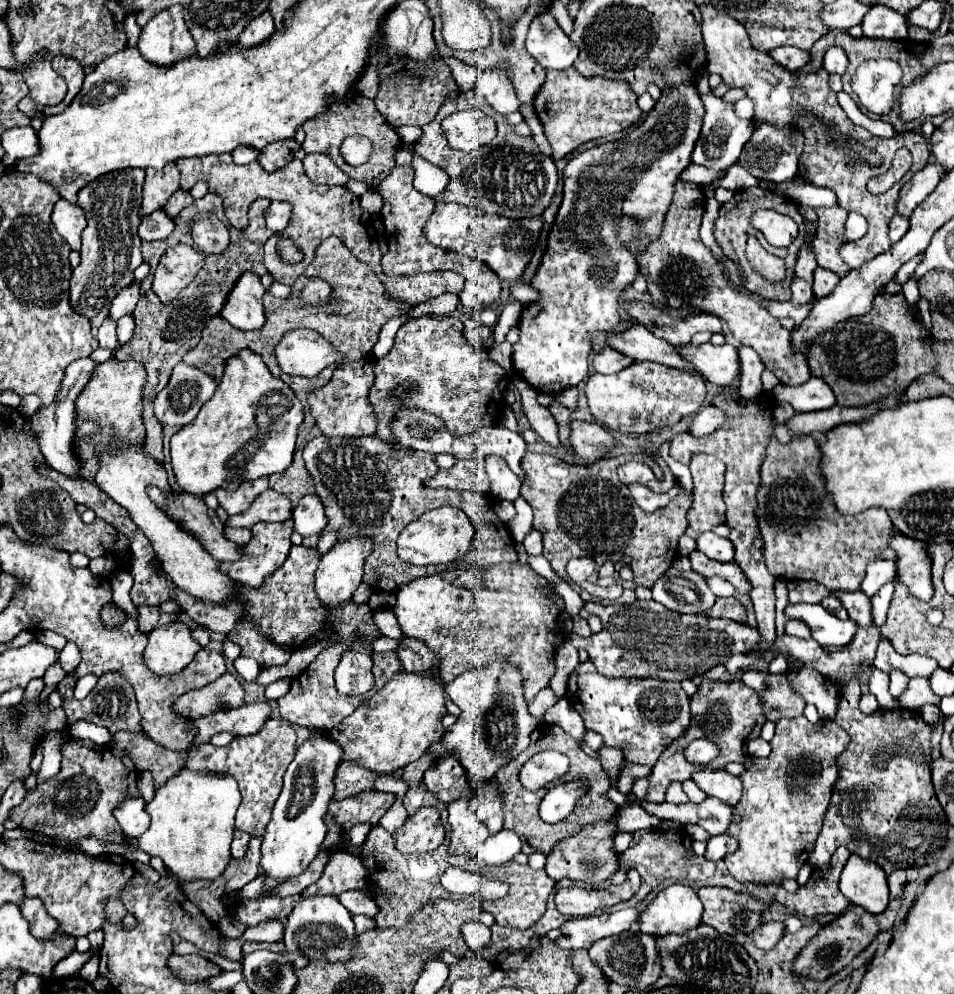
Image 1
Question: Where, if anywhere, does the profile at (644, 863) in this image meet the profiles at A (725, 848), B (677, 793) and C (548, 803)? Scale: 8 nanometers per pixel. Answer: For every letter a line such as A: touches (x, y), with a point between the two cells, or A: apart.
A: touches (708, 859)
B: apart
C: apart

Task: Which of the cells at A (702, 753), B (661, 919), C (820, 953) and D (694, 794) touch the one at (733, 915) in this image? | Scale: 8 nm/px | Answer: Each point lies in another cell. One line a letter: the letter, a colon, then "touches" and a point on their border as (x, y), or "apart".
A: apart
B: touches (701, 903)
C: apart
D: apart

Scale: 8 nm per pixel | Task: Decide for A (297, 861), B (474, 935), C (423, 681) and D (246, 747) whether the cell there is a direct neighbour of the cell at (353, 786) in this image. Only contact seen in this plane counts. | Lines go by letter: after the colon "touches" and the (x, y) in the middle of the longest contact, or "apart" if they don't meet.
A: touches (335, 778)
B: apart
C: touches (363, 766)
D: apart

